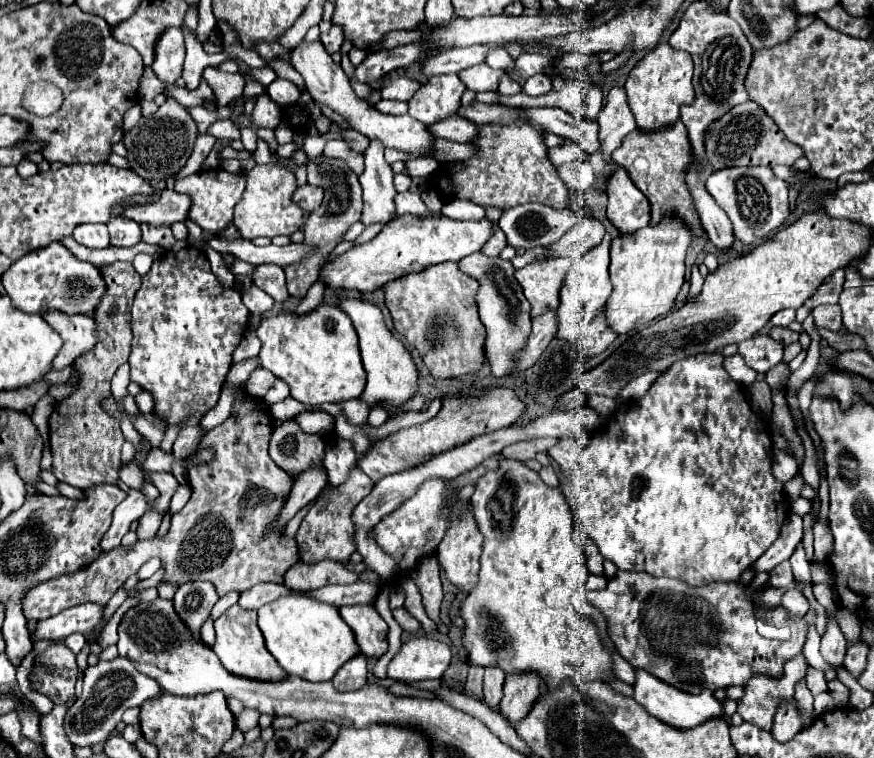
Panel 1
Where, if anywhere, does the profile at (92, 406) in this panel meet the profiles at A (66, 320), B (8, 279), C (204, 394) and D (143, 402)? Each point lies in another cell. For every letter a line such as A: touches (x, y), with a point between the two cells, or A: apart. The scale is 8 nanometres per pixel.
A: touches (94, 343)
B: touches (105, 289)
C: touches (130, 319)
D: apart

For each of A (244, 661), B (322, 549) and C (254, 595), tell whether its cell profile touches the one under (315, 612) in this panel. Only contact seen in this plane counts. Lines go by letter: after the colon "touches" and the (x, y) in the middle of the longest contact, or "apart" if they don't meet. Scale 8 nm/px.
A: touches (266, 645)
B: apart
C: touches (276, 599)

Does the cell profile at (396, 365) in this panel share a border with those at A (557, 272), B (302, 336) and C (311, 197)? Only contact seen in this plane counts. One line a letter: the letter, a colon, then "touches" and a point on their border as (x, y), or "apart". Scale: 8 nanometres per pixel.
A: apart
B: touches (358, 346)
C: apart

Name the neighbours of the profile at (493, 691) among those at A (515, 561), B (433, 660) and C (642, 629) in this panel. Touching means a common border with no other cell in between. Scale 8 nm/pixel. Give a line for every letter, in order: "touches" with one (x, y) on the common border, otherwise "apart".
A: touches (497, 666)
B: apart
C: apart

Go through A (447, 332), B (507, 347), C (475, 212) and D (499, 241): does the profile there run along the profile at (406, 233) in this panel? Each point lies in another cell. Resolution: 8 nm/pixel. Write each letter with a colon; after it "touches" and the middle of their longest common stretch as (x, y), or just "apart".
A: touches (420, 271)
B: touches (469, 254)
C: touches (461, 219)
D: touches (485, 242)

